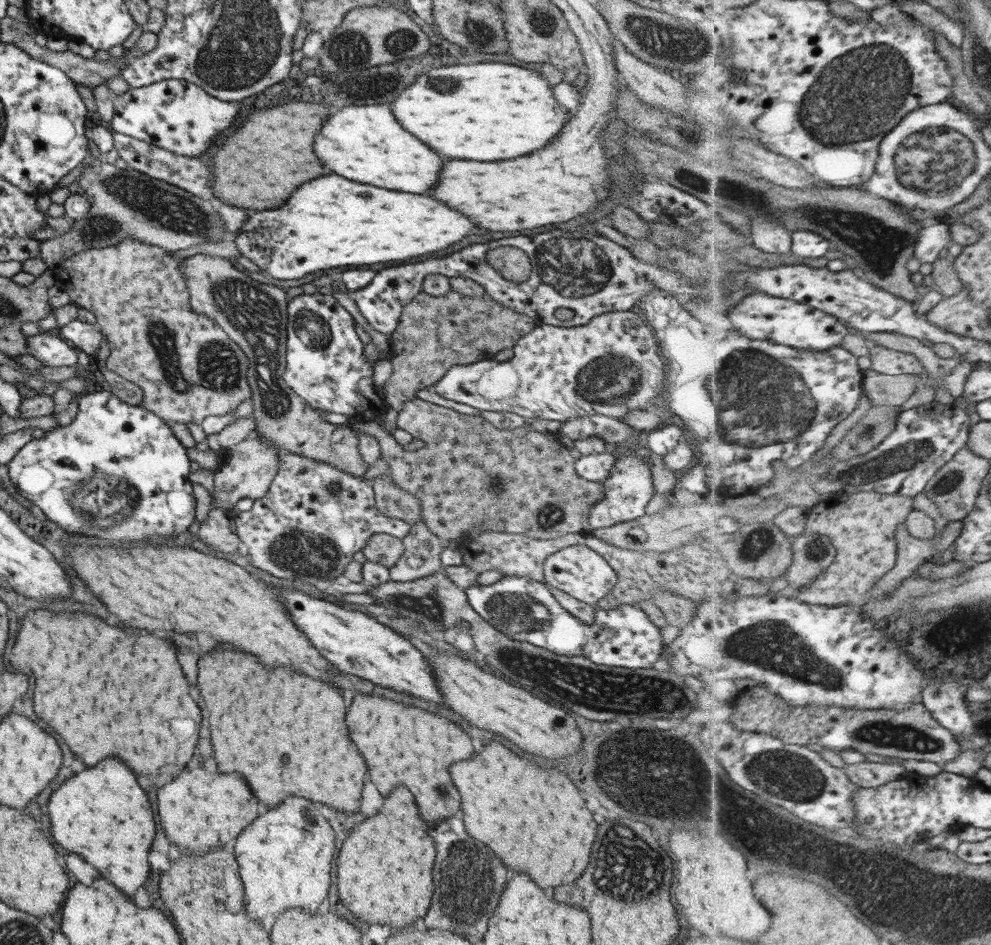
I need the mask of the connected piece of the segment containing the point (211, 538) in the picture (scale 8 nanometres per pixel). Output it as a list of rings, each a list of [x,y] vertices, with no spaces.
[[[211,507],[207,520],[200,522],[197,538],[210,549],[222,553],[236,553],[240,546],[233,515],[219,508]]]

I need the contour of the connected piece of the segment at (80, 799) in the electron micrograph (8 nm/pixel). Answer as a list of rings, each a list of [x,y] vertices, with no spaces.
[[[106,758],[94,768],[68,778],[48,802],[52,838],[64,850],[80,854],[100,876],[112,882],[128,896],[134,896],[150,874],[148,852],[156,834],[156,822],[134,774],[124,762]]]

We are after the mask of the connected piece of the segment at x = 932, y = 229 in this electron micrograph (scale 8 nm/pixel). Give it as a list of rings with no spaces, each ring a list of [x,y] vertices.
[[[935,222],[922,229],[915,257],[922,263],[929,262],[935,264],[942,256],[942,250],[949,248],[954,243],[953,240],[950,225],[945,222]]]

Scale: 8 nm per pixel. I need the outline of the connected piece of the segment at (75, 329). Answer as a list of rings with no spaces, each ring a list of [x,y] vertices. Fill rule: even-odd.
[[[78,320],[61,326],[57,334],[78,350],[88,354],[94,354],[100,348],[103,335],[97,324],[87,324]]]

